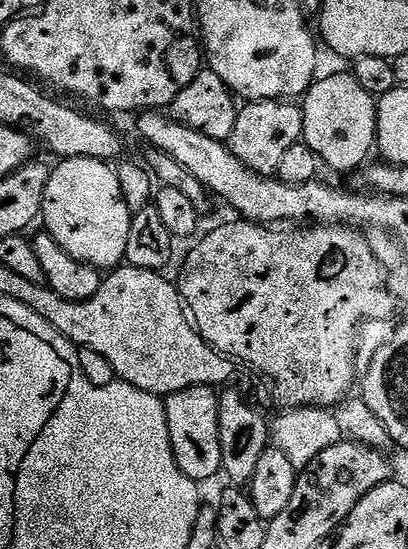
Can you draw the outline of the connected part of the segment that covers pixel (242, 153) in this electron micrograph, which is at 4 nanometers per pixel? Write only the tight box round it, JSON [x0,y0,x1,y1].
[226,99,304,176]

